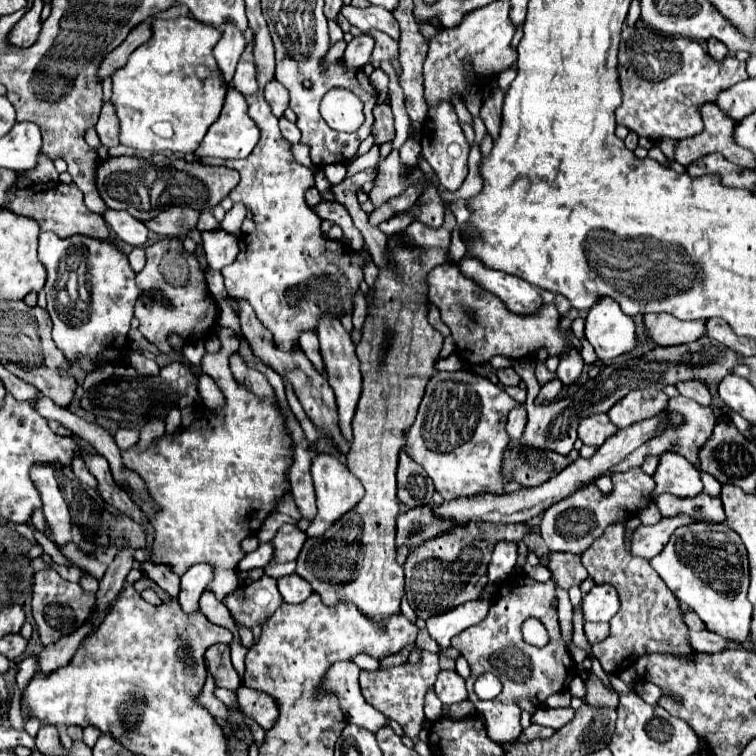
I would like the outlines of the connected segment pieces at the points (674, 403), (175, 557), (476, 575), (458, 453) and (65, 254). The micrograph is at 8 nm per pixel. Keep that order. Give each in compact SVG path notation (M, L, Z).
M674 396L674 398L670 400L668 408L670 408L670 410L680 410L680 412L686 416L686 422L684 422L680 428L676 428L676 430L668 428L662 436L652 438L648 444L642 446L640 452L630 452L620 464L612 466L610 470L606 470L606 472L600 474L600 476L614 476L614 474L618 474L618 472L628 472L628 470L632 470L632 468L640 468L646 456L660 456L660 454L666 452L666 450L674 450L674 452L682 454L688 462L696 464L696 452L700 450L700 444L704 444L704 440L708 440L708 436L712 436L712 430L714 430L714 426L716 426L716 416L714 416L712 408L704 408L704 406L700 406L700 404L692 402L692 400L684 400L684 396Z
M218 328L220 350L216 354L202 356L202 370L214 378L216 386L222 390L226 404L220 410L210 410L198 406L194 410L194 422L188 430L180 430L174 436L160 436L146 450L138 450L138 444L122 450L124 468L136 472L144 484L150 500L132 494L128 486L122 486L134 504L148 516L148 524L154 528L154 544L150 548L148 562L164 564L176 576L184 576L188 568L198 562L206 562L214 568L214 580L206 586L220 602L232 594L238 586L238 562L246 556L240 542L246 536L256 534L276 504L290 492L288 468L294 460L294 440L286 428L286 418L276 400L258 398L248 388L240 386L228 366L228 336L234 336L230 328Z
M470 522L466 528L454 528L448 534L428 540L414 552L410 552L404 574L406 574L406 596L416 616L428 620L430 616L444 614L468 600L476 600L484 590L484 574L498 540L522 540L528 534L524 524L492 524L492 522Z
M468 370L436 372L428 382L416 422L408 430L404 452L434 480L444 500L478 494L506 494L502 454L508 444L504 420L508 408L518 406L500 386Z
M40 232L38 236L38 256L44 266L48 266L48 280L44 286L48 300L48 314L52 318L52 338L56 346L64 352L70 366L80 364L82 372L88 374L98 366L108 362L124 364L130 352L128 330L134 316L134 304L138 300L138 288L134 284L134 272L128 258L106 240L88 240L88 236L70 236L60 240L54 232Z

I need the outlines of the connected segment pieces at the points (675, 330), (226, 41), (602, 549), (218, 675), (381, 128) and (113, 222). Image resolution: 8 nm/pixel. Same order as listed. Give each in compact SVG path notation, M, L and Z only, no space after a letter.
M646 314L644 324L660 346L690 344L706 336L706 322L682 322L672 314Z
M232 26L222 28L222 38L214 46L214 56L218 60L218 68L220 68L222 78L228 88L232 88L232 78L236 72L236 64L244 52L244 46L246 46L246 42L244 42L242 32L236 32L236 28L232 28Z
M626 522L610 524L604 534L594 540L582 554L582 564L596 584L612 584L618 590L620 610L610 620L610 636L598 644L592 644L594 658L602 664L606 674L620 674L648 652L672 652L692 654L694 650L686 642L688 626L682 620L682 610L672 592L660 580L648 560L632 556L624 540Z
M216 644L216 648L208 648L204 662L206 662L206 668L212 672L216 686L228 688L228 690L236 690L240 686L238 672L230 662L230 648L226 644Z
M382 102L380 106L374 108L372 134L374 134L374 146L380 146L394 138L394 116L388 102Z
M108 210L104 220L114 230L114 234L130 246L142 246L148 238L148 228L124 210Z

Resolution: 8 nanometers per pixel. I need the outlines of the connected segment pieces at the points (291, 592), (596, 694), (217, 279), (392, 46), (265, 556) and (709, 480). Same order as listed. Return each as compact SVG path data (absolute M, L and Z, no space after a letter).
M296 574L280 578L278 588L280 588L284 602L288 602L288 604L300 604L312 594L310 584L306 580L300 580L300 576L296 576Z
M602 680L596 682L596 688L588 688L588 696L586 696L586 704L590 706L598 706L602 708L604 704L608 704L610 708L618 706L618 696L610 690L606 690L606 686L602 684Z
M206 268L204 274L206 274L206 284L208 284L212 298L224 300L228 294L226 294L226 288L224 288L224 282L222 282L222 274L218 270L212 270L212 268Z
M368 32L368 34L374 36L374 40L376 40L376 46L374 46L374 52L372 52L372 60L376 60L376 62L382 62L382 60L392 62L392 60L398 58L398 52L396 52L398 42L392 42L392 38L384 36L382 32Z
M260 544L254 552L250 552L242 562L240 562L240 570L252 570L252 568L266 568L274 556L274 546L270 544Z
M702 472L702 482L704 482L704 492L708 496L720 496L722 486L720 486L720 482L714 476L708 476L706 472Z

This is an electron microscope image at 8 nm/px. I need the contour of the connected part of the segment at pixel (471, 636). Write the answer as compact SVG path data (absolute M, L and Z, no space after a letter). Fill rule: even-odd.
M516 572L500 584L496 600L488 608L488 616L480 624L474 624L468 630L464 630L462 634L452 638L452 646L470 664L470 678L466 680L468 700L476 706L478 712L482 712L486 716L484 726L486 726L488 738L500 746L512 744L518 738L518 734L522 732L520 710L514 704L518 698L526 698L526 700L534 702L536 706L540 706L540 704L544 704L544 700L550 694L568 688L568 684L576 676L574 660L568 652L568 646L562 644L562 648L560 648L560 642L564 642L564 640L560 634L560 624L558 624L558 614L556 614L554 602L556 602L556 594L554 594L552 580L536 582L536 580L528 578L526 574ZM532 616L542 620L542 624L546 626L546 630L550 634L550 640L544 648L534 648L522 640L520 626L526 618L532 618ZM482 672L492 672L502 682L502 692L496 698L486 700L486 702L480 700L472 688L476 682L476 676Z

